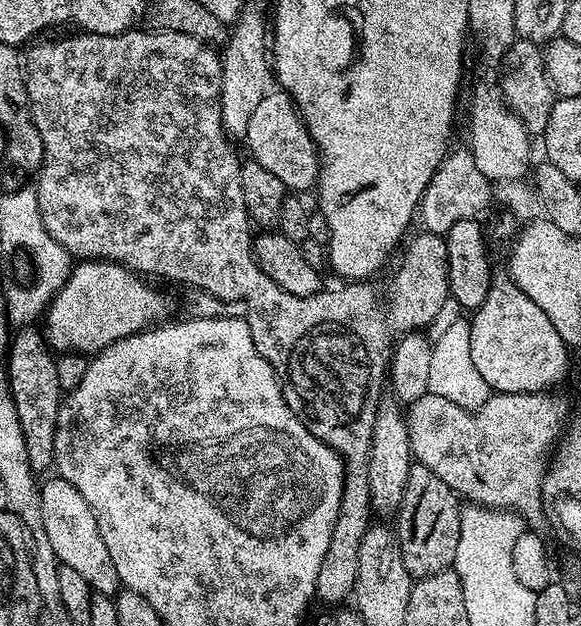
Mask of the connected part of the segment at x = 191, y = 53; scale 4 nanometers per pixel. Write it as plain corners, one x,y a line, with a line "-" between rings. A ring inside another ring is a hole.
132,29
122,31
119,35
93,35
90,33
75,33
68,39
55,39
52,43
36,42
28,55
25,55
25,78
27,92
31,102
31,121
43,142
43,168
37,173
37,190
39,192
39,208
41,221
45,221
45,229
53,241
57,241
72,257
79,261
101,259
119,263
129,267
136,273
147,277
160,275
163,279
172,279
175,283
188,283
191,287
199,287
200,292
212,295
218,299
240,299
247,306
246,320
253,333
253,345
257,345
257,353
269,361
275,370
283,388
283,396
289,409
304,420
314,424
315,436
323,443
328,443
339,454
347,468
343,476
343,496
341,509
337,517
337,525
333,529
333,537
329,543
329,553
321,563
321,573
317,573
317,595
321,600
331,605
343,605
355,593
357,581
357,561
361,553
361,541
365,537
369,524
372,522
373,508
369,493
369,477
367,476
367,458
371,452
373,425
377,417
379,399
385,393
385,380
389,375
389,349
394,348
400,335
408,335
410,331
423,331
443,311
443,306
449,303
451,286
449,285
449,265
447,264
447,240
444,236
435,235
431,231
420,230
419,236
407,247
391,284
387,287
383,299
371,281
351,281
339,285
336,291
324,289
310,299
293,297
293,293
285,293
277,281
273,281
264,273
255,260
255,244
253,242
253,224
251,215
245,205
245,193
241,193
241,159
235,156
232,140
223,129
221,121
221,77
223,76
223,60
220,52
212,44
197,41
197,37
189,37
185,33
169,33
168,31
152,31
150,29

